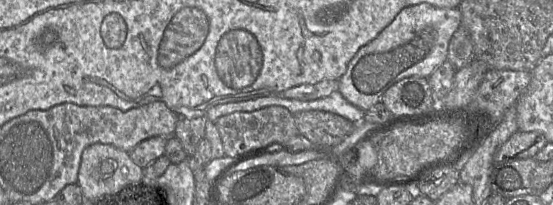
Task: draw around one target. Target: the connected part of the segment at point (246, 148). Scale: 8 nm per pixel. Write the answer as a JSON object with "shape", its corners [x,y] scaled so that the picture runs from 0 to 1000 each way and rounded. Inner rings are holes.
{"shape":[[[486,517],[452,546],[423,546],[396,571],[389,605],[401,683],[407,756],[421,766],[421,776],[494,707],[532,717],[537,693],[532,702],[521,693],[542,659],[532,561],[510,517]]]}

